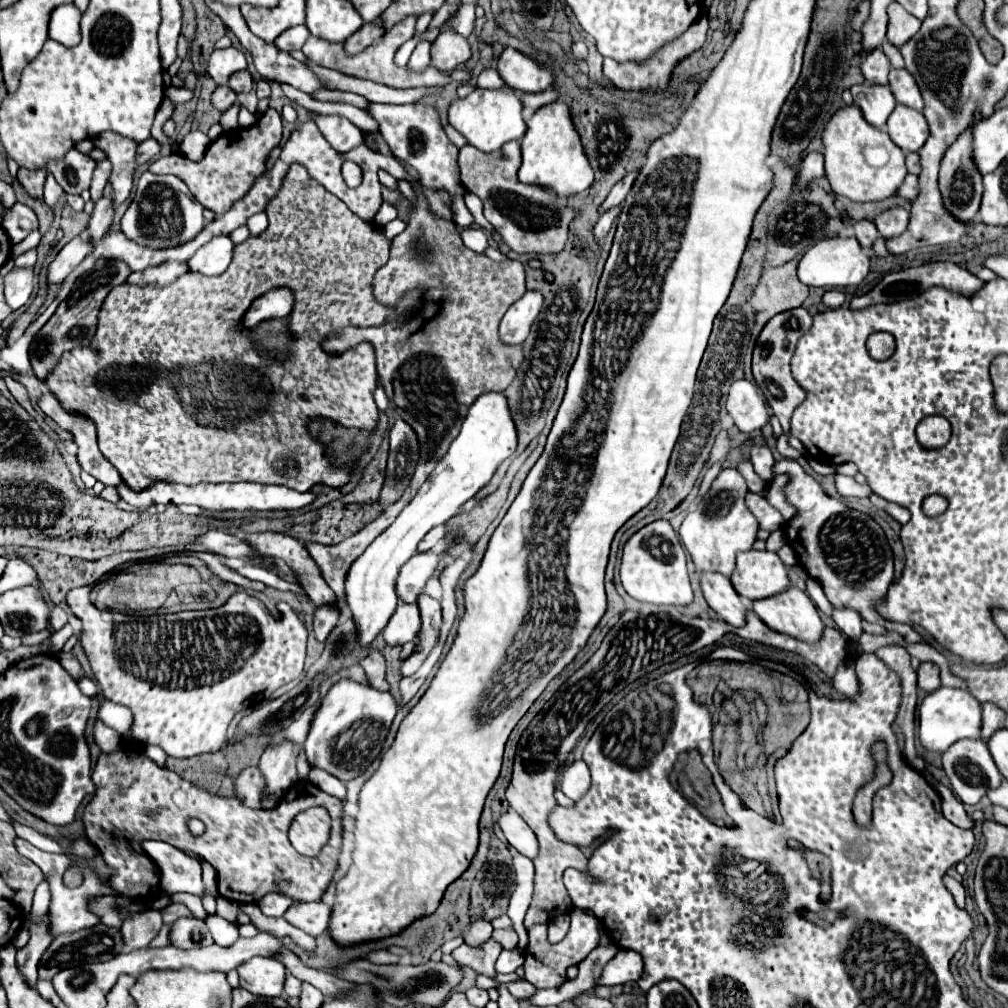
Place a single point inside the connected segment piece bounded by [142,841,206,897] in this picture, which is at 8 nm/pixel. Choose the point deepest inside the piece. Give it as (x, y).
(179, 873)

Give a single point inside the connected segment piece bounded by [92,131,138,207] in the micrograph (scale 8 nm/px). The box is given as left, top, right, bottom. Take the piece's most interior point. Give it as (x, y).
(120, 151)

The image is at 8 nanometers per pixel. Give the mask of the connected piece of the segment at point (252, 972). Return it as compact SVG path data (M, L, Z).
M252 957L238 969L240 985L260 997L280 997L284 989L286 969L272 957Z

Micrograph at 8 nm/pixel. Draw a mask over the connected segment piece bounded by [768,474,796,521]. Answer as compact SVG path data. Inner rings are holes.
M787 474L780 475L773 480L768 489L770 505L776 507L786 521L792 519L792 515L796 513L796 507L790 507L790 503L784 499L784 487L786 487L788 481L789 476Z

